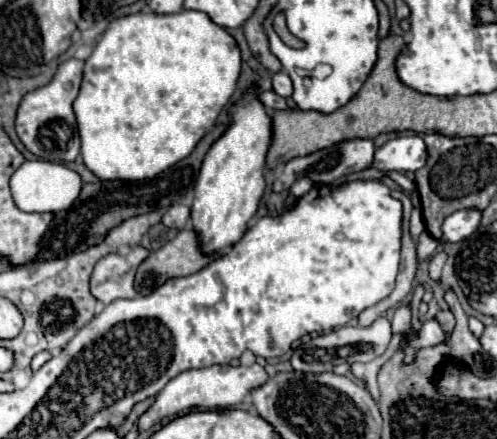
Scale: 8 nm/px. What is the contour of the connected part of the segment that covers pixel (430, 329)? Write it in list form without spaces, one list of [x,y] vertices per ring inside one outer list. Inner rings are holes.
[[[435,319],[427,320],[422,323],[419,332],[415,334],[415,338],[411,340],[409,348],[407,348],[407,362],[413,358],[413,354],[423,348],[423,346],[437,346],[437,344],[445,344],[447,336],[441,330],[440,324]]]

